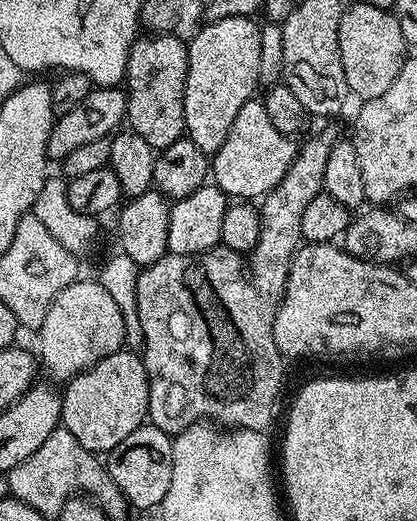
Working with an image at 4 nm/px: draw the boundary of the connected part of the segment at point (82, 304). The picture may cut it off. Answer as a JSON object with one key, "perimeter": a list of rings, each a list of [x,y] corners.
{"perimeter":[[[77,279],[56,296],[54,303],[50,303],[50,311],[46,311],[46,319],[38,330],[40,337],[38,357],[43,368],[45,365],[54,376],[71,379],[82,371],[94,367],[94,363],[106,359],[106,355],[114,355],[114,351],[125,348],[126,333],[124,337],[124,332],[126,332],[124,316],[122,311],[118,311],[118,303],[114,303],[114,298],[106,292],[106,287],[102,287],[96,279],[92,281]]]}

